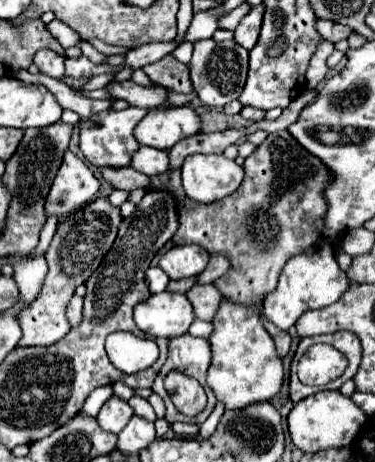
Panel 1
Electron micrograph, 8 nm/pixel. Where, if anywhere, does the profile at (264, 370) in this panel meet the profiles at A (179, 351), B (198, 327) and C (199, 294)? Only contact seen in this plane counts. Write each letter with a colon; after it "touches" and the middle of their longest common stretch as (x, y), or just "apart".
A: touches (207, 371)
B: touches (213, 329)
C: touches (217, 309)

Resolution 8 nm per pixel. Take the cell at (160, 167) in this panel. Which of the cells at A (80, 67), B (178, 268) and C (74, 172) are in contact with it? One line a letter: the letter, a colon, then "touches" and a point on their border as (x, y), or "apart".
A: apart
B: apart
C: apart

